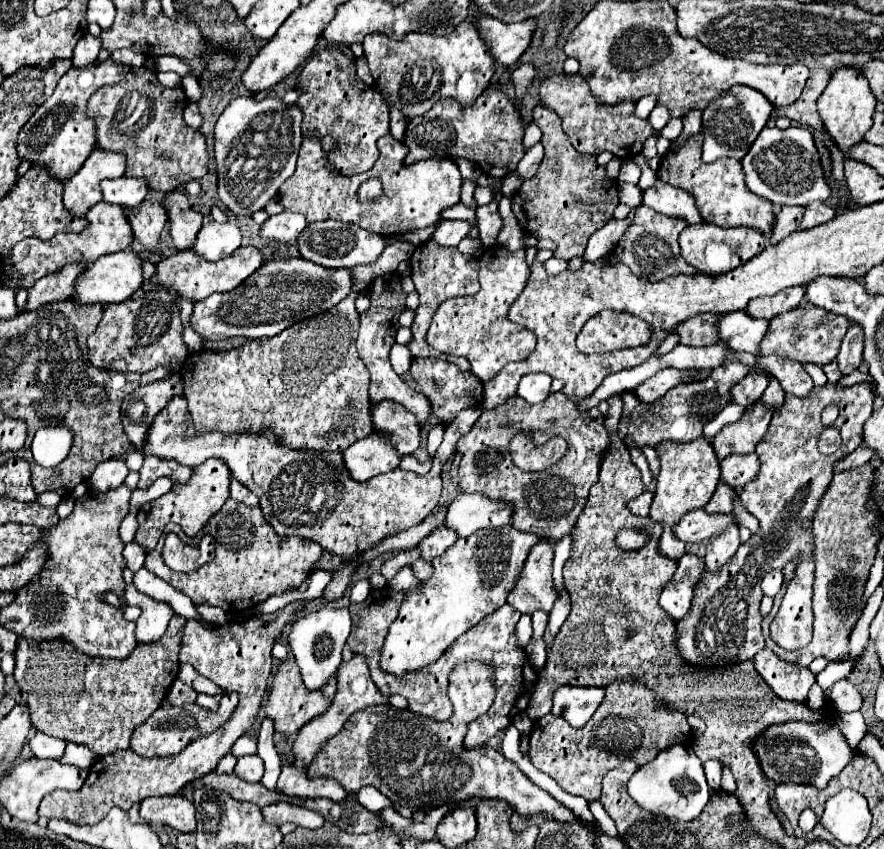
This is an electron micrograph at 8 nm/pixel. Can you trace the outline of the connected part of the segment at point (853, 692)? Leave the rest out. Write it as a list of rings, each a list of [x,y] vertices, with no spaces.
[[[845,679],[833,685],[829,699],[831,699],[833,707],[835,707],[839,713],[859,711],[859,709],[861,709],[861,703],[863,703],[861,693],[859,693],[849,681],[845,681]]]

